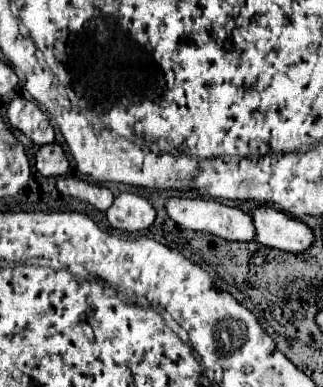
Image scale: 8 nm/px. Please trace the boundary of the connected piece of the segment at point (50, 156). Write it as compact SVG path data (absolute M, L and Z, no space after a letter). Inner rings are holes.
M50 142L36 152L36 170L42 176L60 178L68 172L68 158L58 142Z

